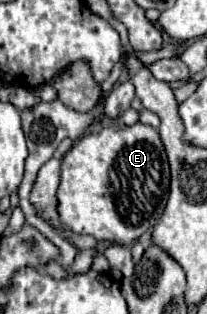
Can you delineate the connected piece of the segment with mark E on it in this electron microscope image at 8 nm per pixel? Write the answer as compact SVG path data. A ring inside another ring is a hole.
M136 123L132 127L122 125L122 129L106 127L100 133L90 133L76 141L62 159L60 185L56 191L60 223L76 235L92 235L98 243L130 245L158 223L168 201L168 191L170 167L158 131L144 123Z

